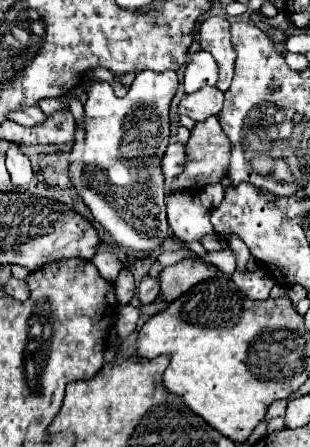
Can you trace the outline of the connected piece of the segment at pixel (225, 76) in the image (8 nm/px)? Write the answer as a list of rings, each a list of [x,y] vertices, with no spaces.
[[[222,16],[208,18],[200,26],[200,46],[202,50],[208,50],[216,58],[220,68],[218,90],[226,92],[234,76],[234,60],[236,60],[236,52],[230,40],[230,22]]]

